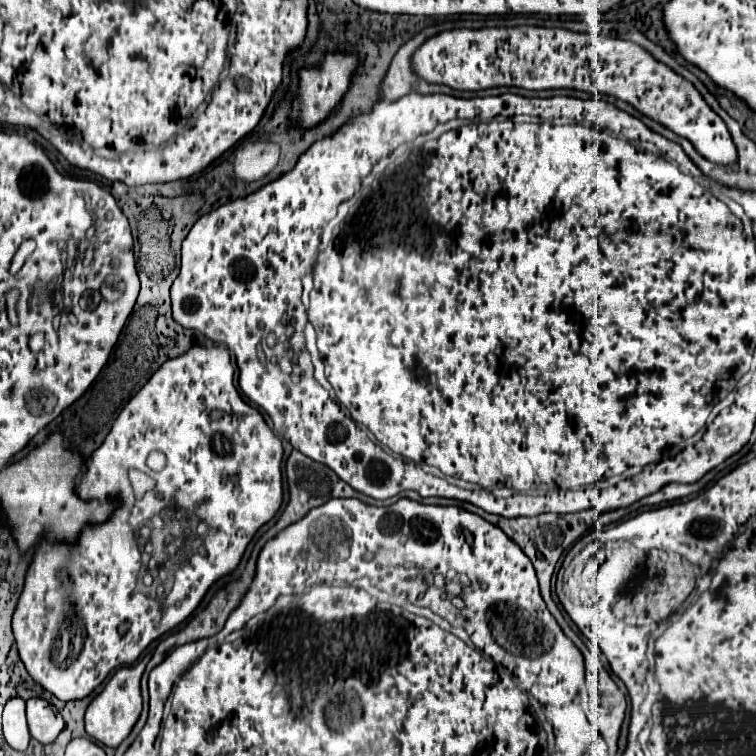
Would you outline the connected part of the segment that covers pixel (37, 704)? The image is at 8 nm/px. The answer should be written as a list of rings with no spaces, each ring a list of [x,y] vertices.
[[[42,698],[26,700],[26,718],[30,736],[40,744],[52,744],[64,728],[60,712]]]

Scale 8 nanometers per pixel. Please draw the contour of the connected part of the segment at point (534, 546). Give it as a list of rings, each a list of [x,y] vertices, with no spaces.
[[[540,514],[538,518],[496,518],[494,522],[498,528],[502,528],[506,532],[506,536],[510,540],[514,540],[522,552],[532,560],[534,564],[534,570],[538,574],[538,582],[540,582],[540,592],[542,592],[542,598],[550,610],[550,614],[556,618],[556,622],[560,624],[560,628],[564,630],[564,634],[578,646],[578,650],[588,656],[590,650],[588,646],[580,640],[580,636],[570,628],[570,624],[566,622],[564,614],[558,610],[558,606],[552,602],[552,596],[550,596],[550,578],[552,578],[552,572],[554,572],[554,566],[558,562],[558,558],[562,556],[562,552],[574,544],[586,530],[588,530],[588,524],[586,520],[582,518],[582,514]]]

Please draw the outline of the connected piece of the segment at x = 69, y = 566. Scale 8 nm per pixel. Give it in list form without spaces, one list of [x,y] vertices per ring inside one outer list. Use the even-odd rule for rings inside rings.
[[[194,344],[182,356],[164,362],[138,390],[138,394],[122,408],[106,440],[98,450],[94,450],[86,464],[86,470],[76,484],[76,494],[84,502],[116,498],[118,508],[106,522],[86,524],[74,544],[42,540],[26,570],[24,588],[12,616],[12,630],[18,644],[20,660],[24,662],[34,682],[52,692],[62,702],[82,700],[90,692],[94,692],[94,688],[98,688],[112,670],[134,664],[154,640],[174,630],[188,616],[192,616],[210,586],[238,568],[244,550],[254,534],[280,510],[284,498],[282,456],[284,450],[281,440],[268,428],[262,414],[256,408],[250,408],[240,398],[234,386],[234,366],[230,360],[230,352],[224,346],[206,348]],[[152,450],[160,450],[166,456],[166,466],[160,472],[154,472],[146,466],[146,458]],[[132,468],[152,476],[154,482],[170,482],[170,492],[175,493],[175,496],[198,496],[194,498],[196,502],[192,502],[192,508],[196,508],[196,516],[200,520],[196,526],[198,536],[186,538],[182,550],[174,550],[174,554],[168,558],[166,550],[148,554],[146,548],[142,548],[140,544],[142,504],[140,500],[136,500],[132,484],[128,480],[128,470]],[[146,558],[150,558],[154,566],[160,566],[164,574],[170,574],[170,582],[166,584],[160,598],[154,594],[152,570],[148,570],[150,564],[146,564]]]

